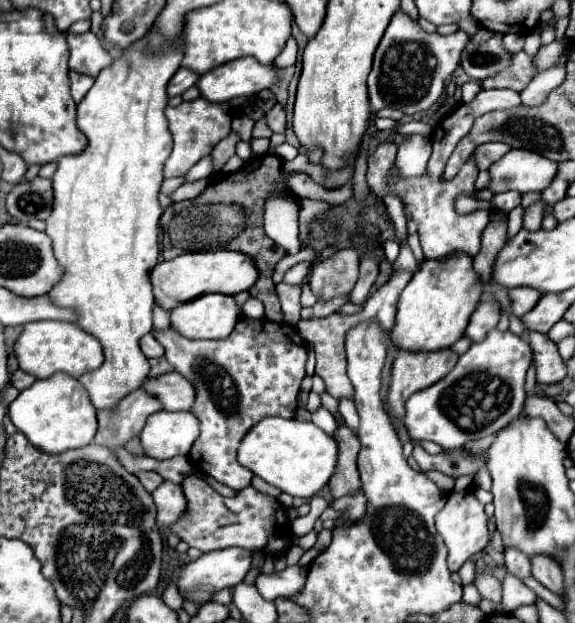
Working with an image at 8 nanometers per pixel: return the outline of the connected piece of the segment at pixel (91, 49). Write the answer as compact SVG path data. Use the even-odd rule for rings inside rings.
M86 31L82 35L66 33L66 41L70 45L70 69L78 73L96 77L100 69L112 63L112 57L100 45L98 37L92 31Z

